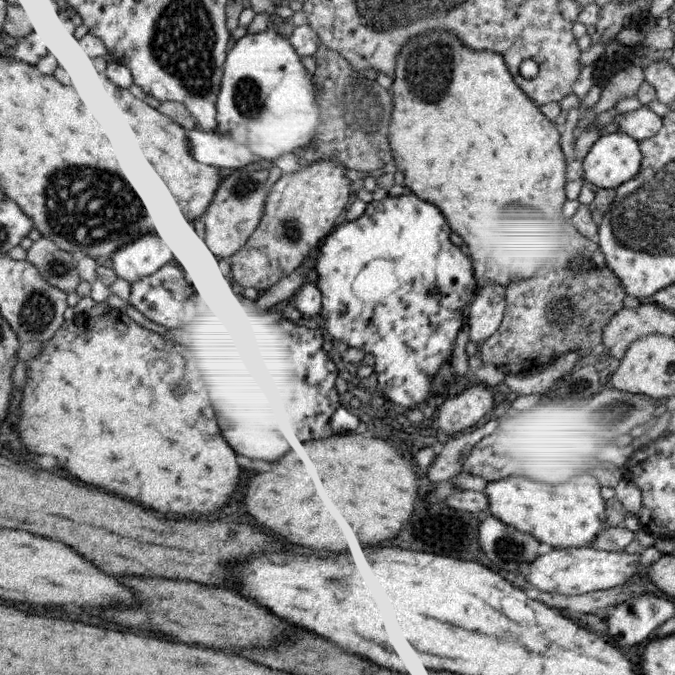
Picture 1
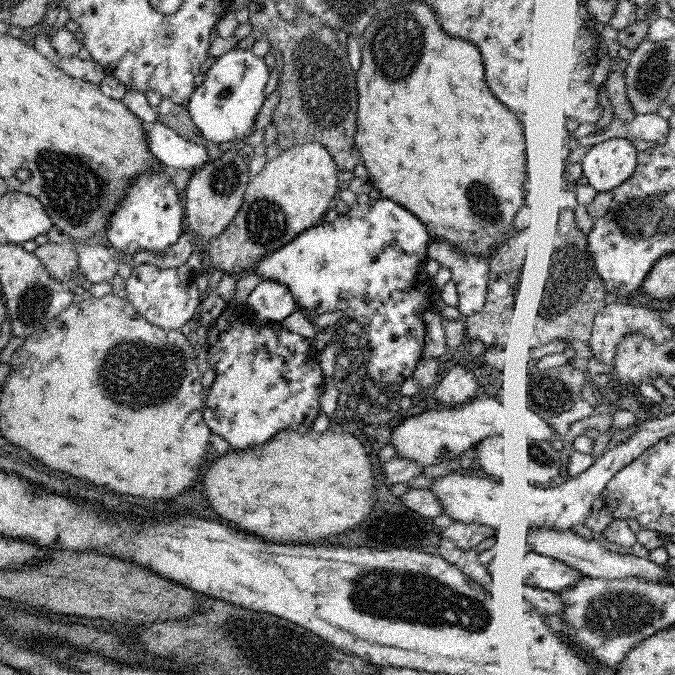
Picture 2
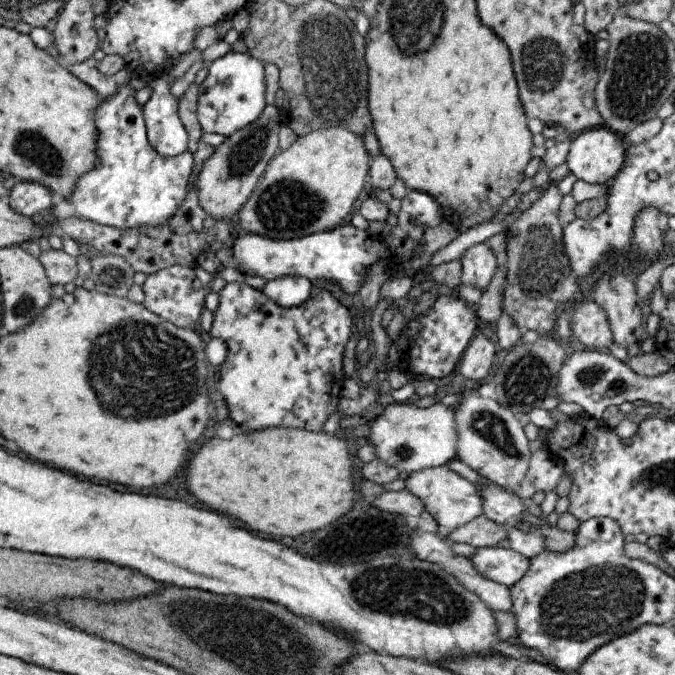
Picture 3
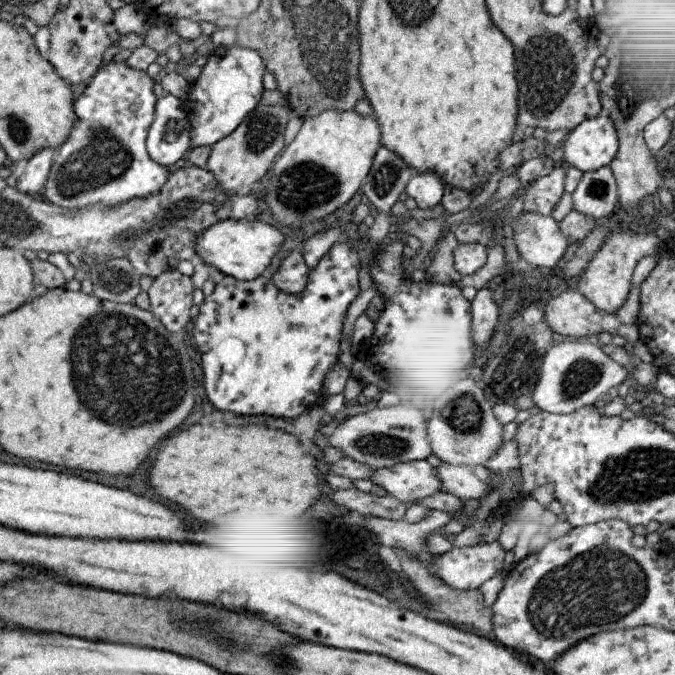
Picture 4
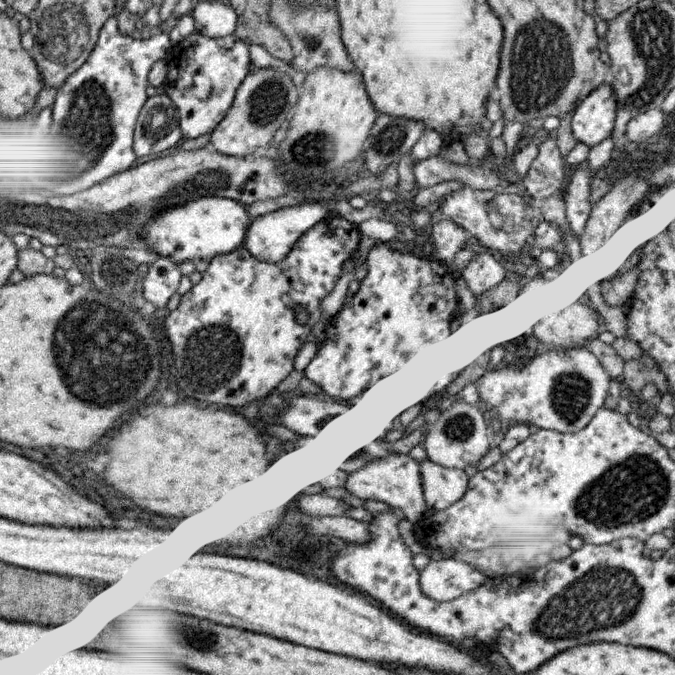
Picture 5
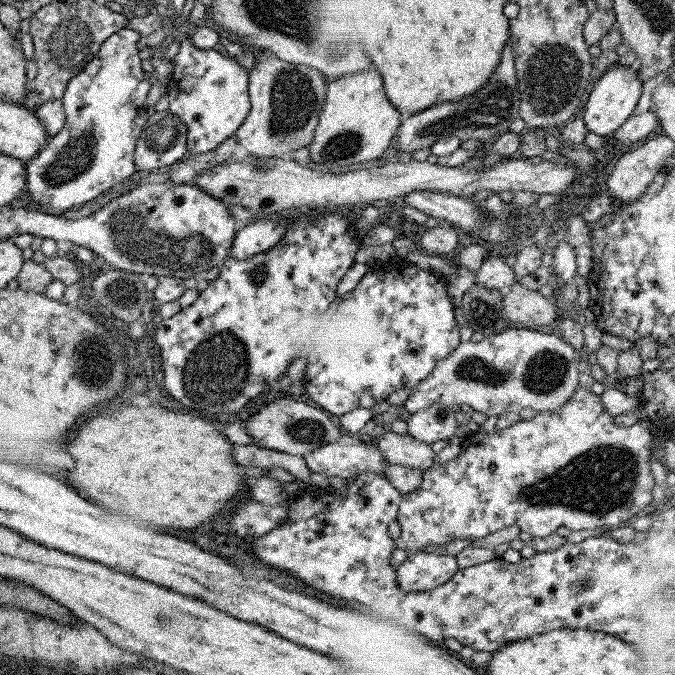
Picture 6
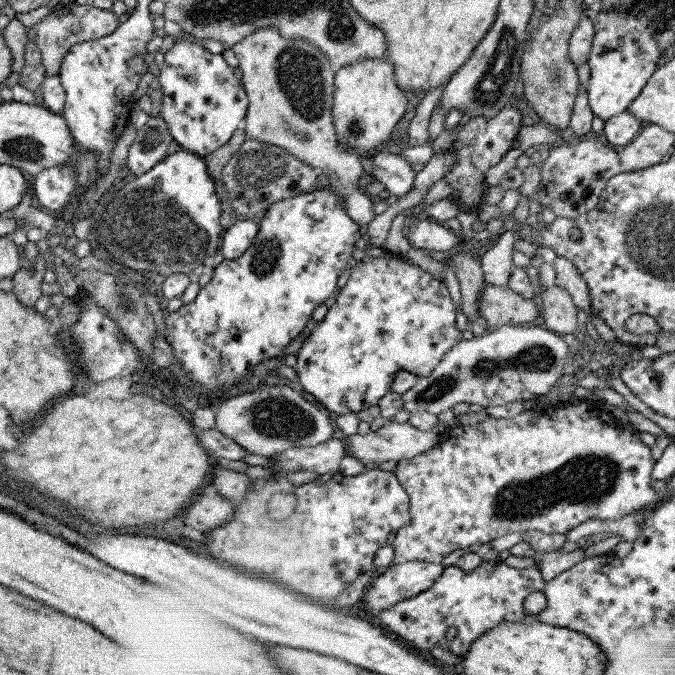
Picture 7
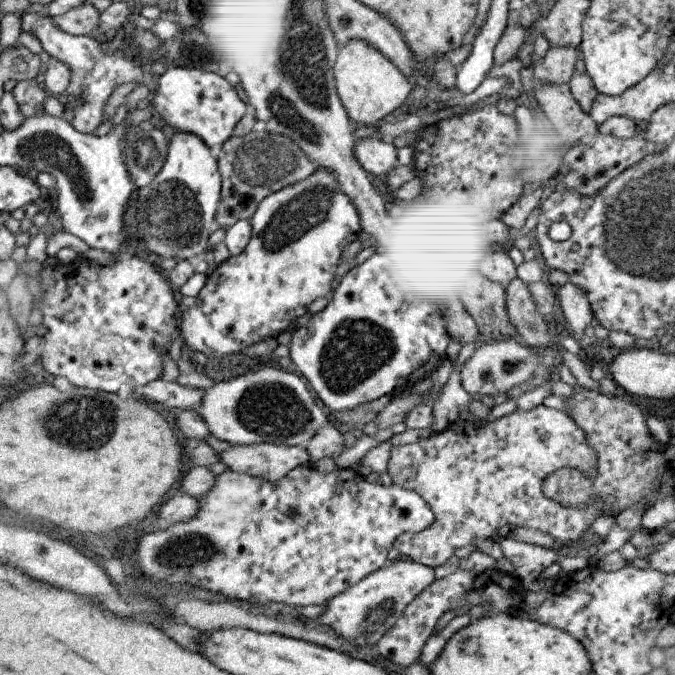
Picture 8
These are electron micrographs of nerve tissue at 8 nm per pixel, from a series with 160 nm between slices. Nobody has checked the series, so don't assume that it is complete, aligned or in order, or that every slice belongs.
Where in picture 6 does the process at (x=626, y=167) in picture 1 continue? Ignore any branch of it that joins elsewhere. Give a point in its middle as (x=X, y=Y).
(x=613, y=99)

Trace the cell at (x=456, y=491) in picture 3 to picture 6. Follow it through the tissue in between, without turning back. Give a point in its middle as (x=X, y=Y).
(x=353, y=455)

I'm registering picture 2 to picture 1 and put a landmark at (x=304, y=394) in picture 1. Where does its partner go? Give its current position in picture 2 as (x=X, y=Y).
(x=284, y=395)

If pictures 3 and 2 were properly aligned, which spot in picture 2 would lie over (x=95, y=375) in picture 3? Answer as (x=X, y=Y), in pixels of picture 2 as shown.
(x=88, y=375)

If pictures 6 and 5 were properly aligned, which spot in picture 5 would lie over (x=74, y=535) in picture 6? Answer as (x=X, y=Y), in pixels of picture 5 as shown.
(x=68, y=526)

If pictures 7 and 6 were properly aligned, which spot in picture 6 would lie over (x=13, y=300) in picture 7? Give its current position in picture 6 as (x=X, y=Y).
(x=13, y=300)

